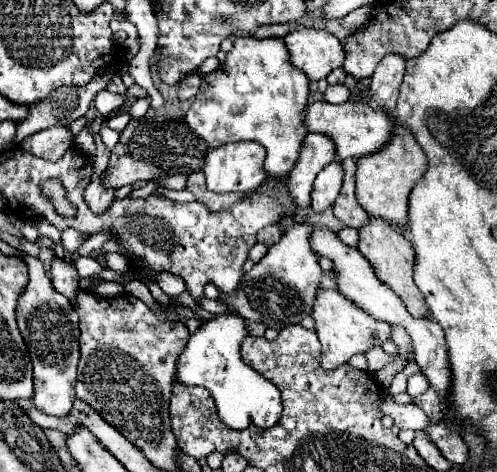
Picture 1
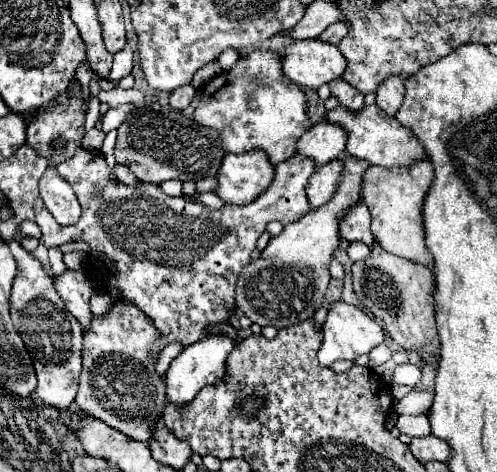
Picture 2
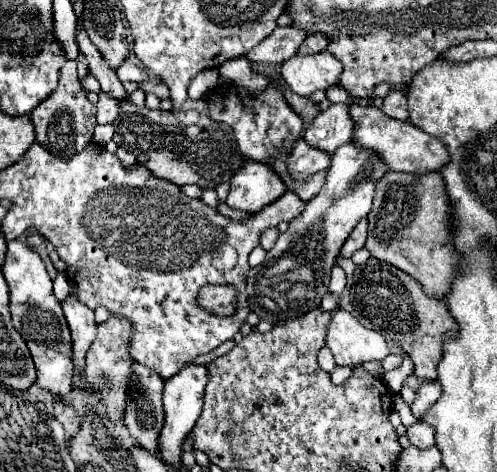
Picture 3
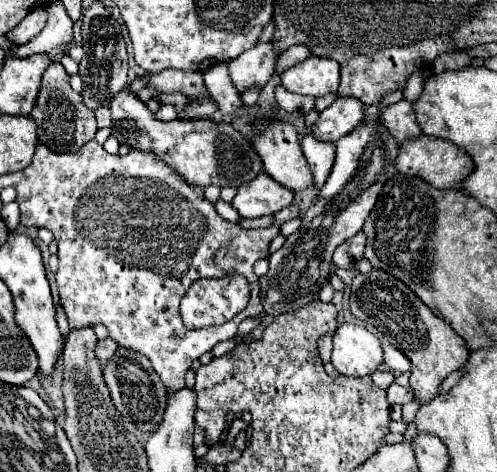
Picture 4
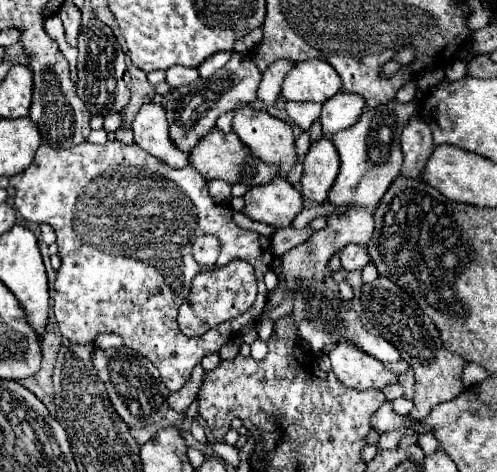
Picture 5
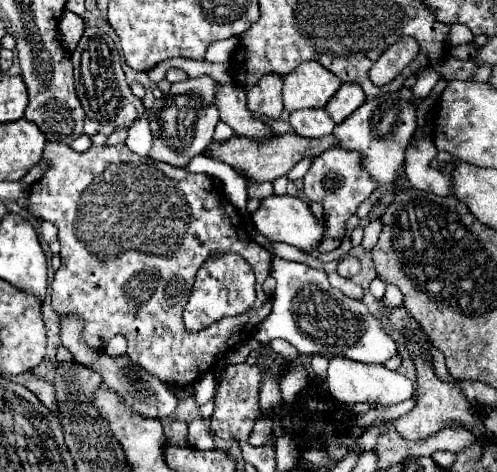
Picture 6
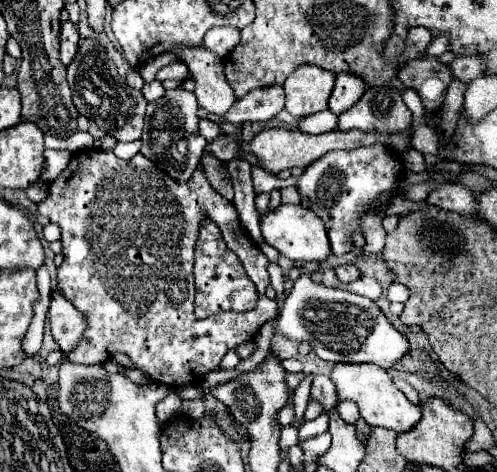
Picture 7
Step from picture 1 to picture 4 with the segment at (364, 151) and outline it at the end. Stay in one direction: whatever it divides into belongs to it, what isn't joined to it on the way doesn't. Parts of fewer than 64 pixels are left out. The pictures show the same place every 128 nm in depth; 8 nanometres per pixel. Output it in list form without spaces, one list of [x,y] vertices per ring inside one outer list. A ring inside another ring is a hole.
[[[420,136],[416,140],[408,140],[406,144],[400,144],[400,154],[396,160],[396,166],[402,174],[406,176],[418,176],[432,184],[434,188],[444,188],[444,190],[460,190],[462,182],[474,172],[472,158],[458,148],[454,142],[442,140],[442,138],[430,138],[430,136]]]

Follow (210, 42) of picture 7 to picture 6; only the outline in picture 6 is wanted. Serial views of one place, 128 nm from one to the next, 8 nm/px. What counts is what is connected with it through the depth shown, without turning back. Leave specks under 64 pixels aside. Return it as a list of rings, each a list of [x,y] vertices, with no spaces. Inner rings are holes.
[[[232,36],[232,38],[226,38],[226,40],[216,40],[208,46],[206,50],[206,60],[208,62],[230,62],[234,50],[238,46],[238,38]]]

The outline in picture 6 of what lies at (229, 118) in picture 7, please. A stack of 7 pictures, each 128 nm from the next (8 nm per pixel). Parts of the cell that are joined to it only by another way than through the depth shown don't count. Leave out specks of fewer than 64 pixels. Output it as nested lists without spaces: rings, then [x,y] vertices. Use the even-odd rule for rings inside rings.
[[[272,74],[264,76],[256,86],[252,86],[246,94],[246,106],[256,116],[280,118],[282,114],[282,78]]]

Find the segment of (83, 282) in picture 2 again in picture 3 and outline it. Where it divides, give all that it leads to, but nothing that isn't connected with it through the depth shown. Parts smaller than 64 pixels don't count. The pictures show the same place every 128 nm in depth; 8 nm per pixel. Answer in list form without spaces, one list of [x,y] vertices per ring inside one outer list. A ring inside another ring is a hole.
[[[68,296],[66,302],[62,302],[62,310],[72,334],[72,362],[74,362],[72,388],[86,390],[88,382],[82,378],[82,372],[84,372],[86,352],[96,336],[94,312],[90,308],[84,308],[84,304],[80,304],[78,300],[72,300],[72,296]]]

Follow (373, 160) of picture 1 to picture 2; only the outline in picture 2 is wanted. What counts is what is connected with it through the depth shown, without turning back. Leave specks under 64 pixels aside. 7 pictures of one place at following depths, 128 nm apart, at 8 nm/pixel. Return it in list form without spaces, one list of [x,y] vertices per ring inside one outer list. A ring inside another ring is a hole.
[[[430,160],[416,162],[410,168],[392,168],[392,170],[370,166],[364,176],[364,202],[372,214],[372,234],[376,244],[380,244],[390,254],[402,256],[426,268],[432,268],[432,256],[424,240],[422,206],[432,180],[434,168]]]

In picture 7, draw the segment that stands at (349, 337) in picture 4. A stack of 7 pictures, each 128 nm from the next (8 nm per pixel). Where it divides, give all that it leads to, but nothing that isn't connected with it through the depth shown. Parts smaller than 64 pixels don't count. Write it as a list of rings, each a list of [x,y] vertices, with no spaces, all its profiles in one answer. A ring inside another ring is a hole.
[[[336,364],[330,378],[336,384],[338,402],[354,400],[368,426],[380,426],[402,434],[412,430],[422,418],[422,406],[412,404],[400,390],[396,390],[390,374],[384,368],[380,370],[376,364]]]

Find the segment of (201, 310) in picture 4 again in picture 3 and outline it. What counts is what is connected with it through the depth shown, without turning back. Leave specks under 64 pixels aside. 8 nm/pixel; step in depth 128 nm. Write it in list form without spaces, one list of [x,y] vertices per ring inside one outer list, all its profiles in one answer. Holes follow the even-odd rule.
[[[204,286],[198,294],[198,306],[216,316],[230,316],[236,312],[238,294],[234,286]]]

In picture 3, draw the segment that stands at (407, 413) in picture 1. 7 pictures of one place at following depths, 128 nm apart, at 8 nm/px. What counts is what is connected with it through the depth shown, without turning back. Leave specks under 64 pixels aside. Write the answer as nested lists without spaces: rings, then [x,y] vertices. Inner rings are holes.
[[[416,422],[414,426],[408,428],[406,436],[410,438],[410,442],[416,446],[416,448],[430,448],[430,446],[436,446],[436,438],[434,438],[434,428],[424,424],[424,422]]]

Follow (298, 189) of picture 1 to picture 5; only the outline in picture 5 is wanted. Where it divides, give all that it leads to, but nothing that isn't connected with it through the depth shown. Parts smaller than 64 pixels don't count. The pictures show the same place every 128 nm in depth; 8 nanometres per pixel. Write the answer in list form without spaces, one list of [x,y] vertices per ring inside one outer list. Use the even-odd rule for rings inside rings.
[[[338,92],[332,100],[322,104],[320,124],[326,136],[332,136],[344,128],[350,128],[354,120],[364,112],[364,98],[348,92]]]

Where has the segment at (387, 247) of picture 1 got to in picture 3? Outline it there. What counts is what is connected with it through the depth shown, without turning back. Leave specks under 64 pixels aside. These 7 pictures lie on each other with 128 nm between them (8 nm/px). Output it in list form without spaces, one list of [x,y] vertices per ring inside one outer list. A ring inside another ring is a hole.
[[[370,258],[364,266],[354,270],[354,286],[350,288],[350,302],[360,324],[380,332],[414,360],[414,376],[418,380],[436,380],[438,362],[442,358],[442,344],[458,336],[458,326],[448,312],[444,300],[428,298],[424,290],[404,272]]]

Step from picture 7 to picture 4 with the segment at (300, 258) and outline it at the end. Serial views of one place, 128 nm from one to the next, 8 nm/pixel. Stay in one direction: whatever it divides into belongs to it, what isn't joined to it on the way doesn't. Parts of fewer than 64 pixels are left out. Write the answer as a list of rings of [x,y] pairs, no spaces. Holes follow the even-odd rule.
[[[262,172],[250,184],[238,188],[232,206],[242,218],[260,218],[266,214],[276,214],[294,202],[294,192],[278,184],[272,176]]]

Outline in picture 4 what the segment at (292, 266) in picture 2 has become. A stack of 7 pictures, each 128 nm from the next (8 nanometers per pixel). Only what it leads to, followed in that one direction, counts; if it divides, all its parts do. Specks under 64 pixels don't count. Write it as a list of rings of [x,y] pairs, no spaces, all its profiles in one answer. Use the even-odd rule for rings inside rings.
[[[380,118],[362,122],[358,128],[336,142],[334,168],[324,188],[318,192],[318,198],[304,214],[302,228],[288,236],[286,244],[268,258],[270,272],[260,278],[263,311],[266,315],[275,317],[298,310],[318,296],[324,280],[328,278],[334,250],[362,230],[382,186],[398,172],[396,156],[398,142]]]

